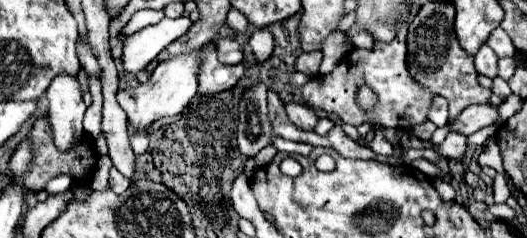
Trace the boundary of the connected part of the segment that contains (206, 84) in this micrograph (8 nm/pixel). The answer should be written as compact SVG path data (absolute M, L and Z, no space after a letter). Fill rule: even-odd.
M213 43L205 45L205 61L199 71L199 93L201 95L215 95L227 91L237 85L241 75L245 73L245 63L239 65L223 65L217 61Z

